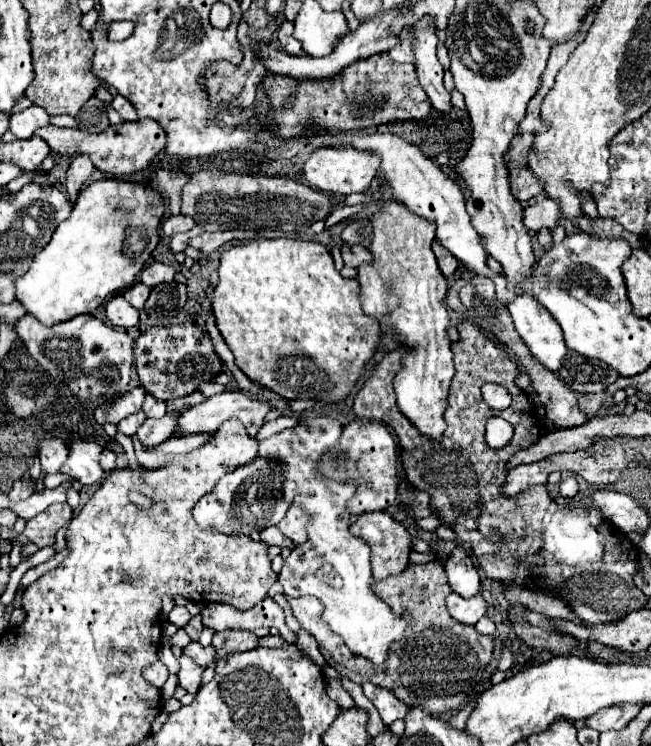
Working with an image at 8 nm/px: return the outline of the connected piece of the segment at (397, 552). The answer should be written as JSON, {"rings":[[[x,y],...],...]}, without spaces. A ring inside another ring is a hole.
{"rings":[[[374,511],[360,515],[350,531],[362,537],[372,549],[372,573],[374,579],[384,579],[402,573],[408,565],[412,535],[402,523],[392,519],[386,511]]]}

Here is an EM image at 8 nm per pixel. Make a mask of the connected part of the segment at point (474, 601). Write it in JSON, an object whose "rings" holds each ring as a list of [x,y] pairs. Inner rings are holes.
{"rings":[[[450,593],[446,597],[446,607],[448,607],[448,613],[452,615],[452,619],[466,623],[466,625],[474,625],[488,609],[482,595],[472,597],[472,599],[464,599],[458,593]]]}

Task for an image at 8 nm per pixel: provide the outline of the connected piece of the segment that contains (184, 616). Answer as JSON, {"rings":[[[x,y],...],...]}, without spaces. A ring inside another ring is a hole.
{"rings":[[[176,605],[176,607],[172,609],[172,613],[168,615],[168,621],[170,621],[170,623],[174,623],[176,627],[184,627],[190,619],[192,619],[190,611],[188,611],[186,607],[178,607],[178,605]]]}

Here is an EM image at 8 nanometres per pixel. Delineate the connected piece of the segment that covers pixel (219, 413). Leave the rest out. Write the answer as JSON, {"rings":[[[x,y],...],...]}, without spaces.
{"rings":[[[226,391],[188,409],[180,417],[178,431],[182,435],[208,433],[216,431],[226,419],[240,419],[248,435],[256,437],[268,411],[270,411],[268,401],[252,399],[242,391]]]}

